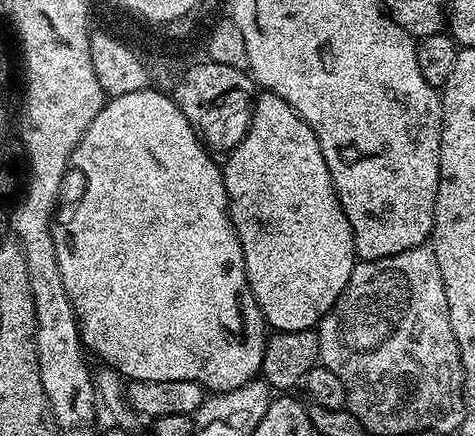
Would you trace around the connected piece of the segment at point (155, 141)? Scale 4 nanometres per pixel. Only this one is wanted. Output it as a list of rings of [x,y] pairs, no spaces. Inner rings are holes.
[[[152,90],[125,93],[123,97],[108,99],[98,117],[90,121],[86,133],[82,133],[82,141],[78,141],[74,149],[70,167],[73,172],[77,171],[84,178],[84,192],[81,193],[80,200],[73,205],[68,220],[65,223],[56,221],[52,225],[62,285],[66,285],[66,293],[80,324],[81,343],[90,349],[91,354],[93,351],[101,359],[101,364],[115,369],[125,380],[194,381],[208,393],[238,389],[260,375],[266,324],[248,284],[242,245],[238,241],[236,226],[228,213],[224,173],[221,164],[216,164],[211,159],[213,156],[206,150],[201,136],[196,131],[197,128],[184,116],[182,109],[178,109],[175,98],[171,94],[163,95],[160,91]]]

